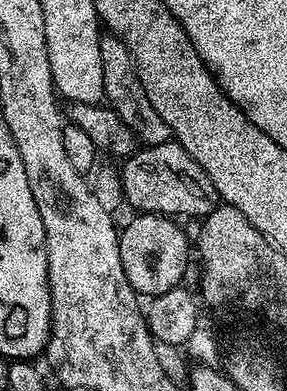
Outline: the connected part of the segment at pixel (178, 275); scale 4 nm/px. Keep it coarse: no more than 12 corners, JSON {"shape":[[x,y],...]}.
{"shape":[[138,213],[120,263],[149,299],[183,284],[192,241],[177,220]]}

